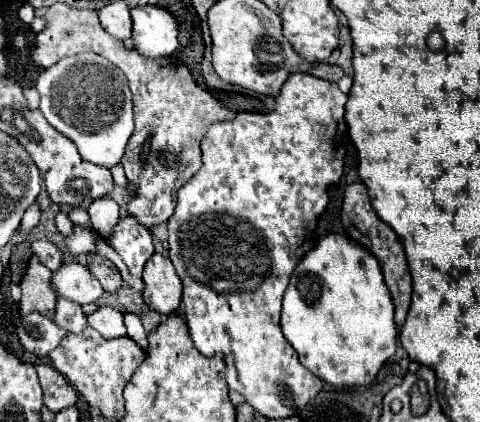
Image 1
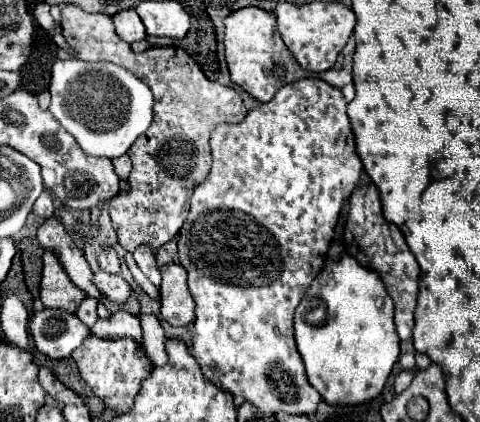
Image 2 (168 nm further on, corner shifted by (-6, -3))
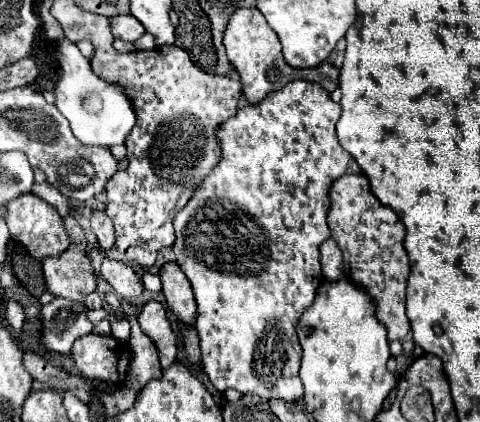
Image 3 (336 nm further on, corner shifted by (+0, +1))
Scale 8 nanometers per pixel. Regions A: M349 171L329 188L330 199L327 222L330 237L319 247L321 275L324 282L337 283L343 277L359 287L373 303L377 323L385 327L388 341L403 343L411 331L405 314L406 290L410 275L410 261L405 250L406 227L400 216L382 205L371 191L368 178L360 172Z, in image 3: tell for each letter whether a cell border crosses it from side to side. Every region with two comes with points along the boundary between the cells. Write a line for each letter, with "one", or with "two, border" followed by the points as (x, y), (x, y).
A: two, border (330, 239), (335, 242), (341, 251), (343, 276)

